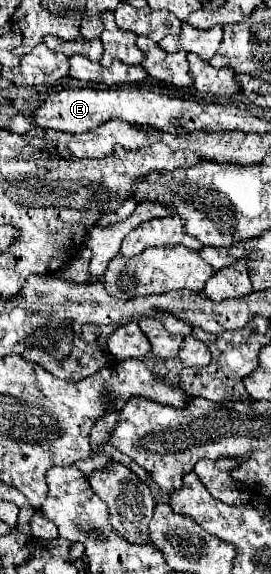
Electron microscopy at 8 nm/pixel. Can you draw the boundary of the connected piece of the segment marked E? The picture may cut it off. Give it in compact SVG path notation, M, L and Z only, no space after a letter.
M69 88L57 94L51 94L43 106L35 112L35 122L39 128L47 130L61 130L71 134L81 134L97 128L99 124L119 118L131 124L147 124L155 126L169 134L189 134L193 130L209 130L209 132L223 132L223 130L241 130L251 132L249 118L253 114L237 108L233 104L217 104L217 102L197 102L187 98L165 96L149 90L139 88Z

